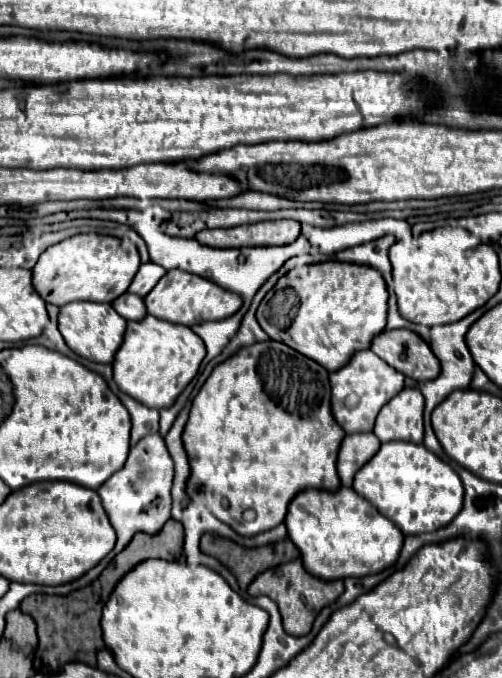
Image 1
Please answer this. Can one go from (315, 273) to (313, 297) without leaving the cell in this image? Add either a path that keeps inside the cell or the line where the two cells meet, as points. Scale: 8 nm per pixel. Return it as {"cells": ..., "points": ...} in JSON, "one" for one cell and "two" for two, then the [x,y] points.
{"cells":"one","points":[[310,290]]}

